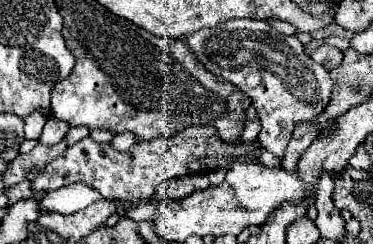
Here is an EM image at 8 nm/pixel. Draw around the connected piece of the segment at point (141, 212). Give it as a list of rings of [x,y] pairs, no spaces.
[[[150,202],[145,205],[140,205],[137,209],[131,209],[131,211],[125,211],[127,217],[131,219],[139,219],[139,221],[153,219],[156,211],[156,204]]]

